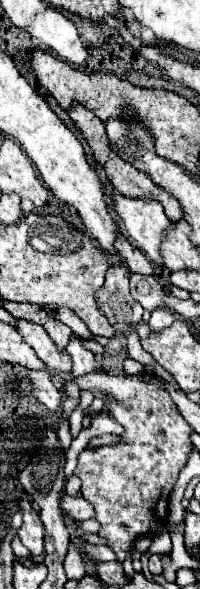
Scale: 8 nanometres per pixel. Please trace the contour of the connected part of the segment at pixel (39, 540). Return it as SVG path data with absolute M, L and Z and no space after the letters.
M27 497L21 499L23 509L23 525L17 531L21 543L31 551L31 557L37 557L43 553L43 539L45 539L45 527L39 519L39 513L31 507Z

